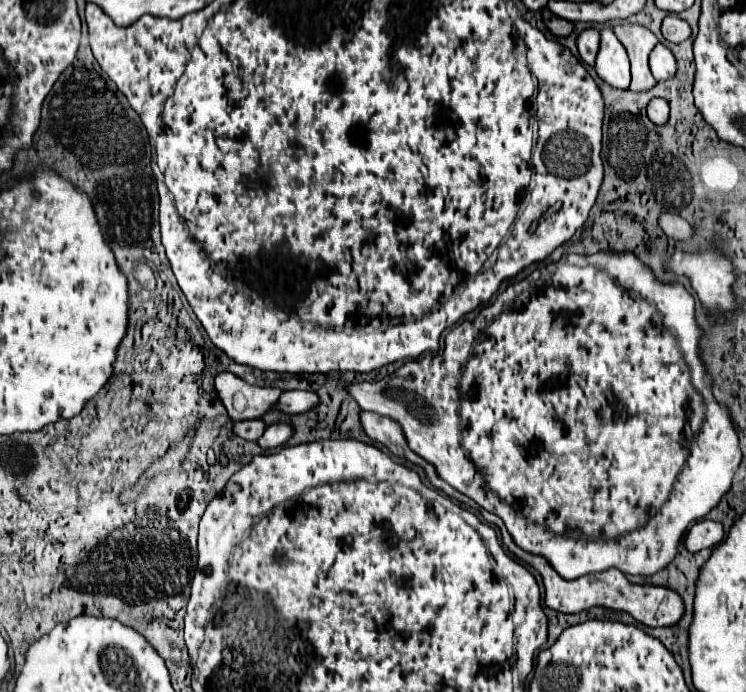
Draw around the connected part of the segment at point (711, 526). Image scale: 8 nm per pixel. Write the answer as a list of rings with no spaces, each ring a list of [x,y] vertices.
[[[697,521],[687,537],[685,537],[685,547],[689,551],[701,551],[701,549],[709,549],[715,547],[717,543],[723,541],[723,525],[717,521]]]

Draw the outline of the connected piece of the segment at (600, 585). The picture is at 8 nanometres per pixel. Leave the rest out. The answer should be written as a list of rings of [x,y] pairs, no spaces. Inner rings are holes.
[[[489,515],[489,523],[497,525],[501,531],[501,539],[507,545],[507,549],[523,559],[525,563],[529,563],[533,569],[537,569],[543,577],[543,585],[545,585],[545,605],[561,611],[561,613],[579,613],[591,607],[609,607],[609,609],[617,609],[617,611],[627,611],[631,613],[639,623],[649,625],[649,627],[669,627],[669,625],[677,625],[679,619],[685,615],[685,605],[679,593],[675,593],[673,589],[661,587],[661,585],[633,585],[625,579],[625,575],[619,569],[609,569],[603,573],[595,573],[595,575],[583,575],[575,581],[565,581],[561,575],[557,575],[557,571],[545,561],[545,557],[539,555],[531,555],[527,551],[523,551],[521,547],[515,545],[515,541],[509,537],[503,521],[497,515]]]

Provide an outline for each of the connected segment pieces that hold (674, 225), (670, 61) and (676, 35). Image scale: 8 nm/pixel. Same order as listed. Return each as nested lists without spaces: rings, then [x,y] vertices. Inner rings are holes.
[[[663,213],[661,215],[661,221],[659,221],[661,229],[673,237],[673,239],[679,239],[679,241],[685,241],[685,239],[691,239],[693,237],[693,227],[683,219],[683,217],[677,217],[677,215],[669,215],[669,213]]]
[[[661,43],[653,49],[653,53],[649,57],[649,65],[651,65],[651,73],[657,81],[671,79],[677,73],[677,61],[675,61],[673,53]]]
[[[677,15],[665,17],[661,31],[663,31],[663,37],[665,37],[667,41],[671,41],[671,43],[683,43],[685,39],[691,37],[691,27],[689,27],[689,23],[683,21],[683,19],[677,17]]]

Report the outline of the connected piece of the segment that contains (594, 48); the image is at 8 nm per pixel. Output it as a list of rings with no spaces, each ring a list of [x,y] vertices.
[[[585,29],[577,39],[579,55],[587,65],[595,65],[595,57],[599,51],[599,31],[597,29]]]

